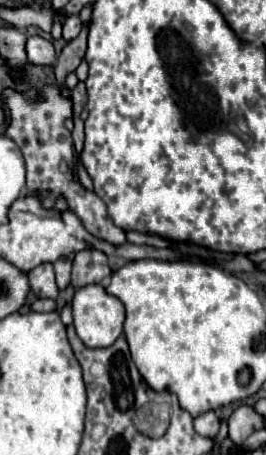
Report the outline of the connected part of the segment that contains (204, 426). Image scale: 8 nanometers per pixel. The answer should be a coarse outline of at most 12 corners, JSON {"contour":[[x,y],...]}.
{"contour":[[213,409],[195,417],[195,431],[213,439],[219,415]]}

